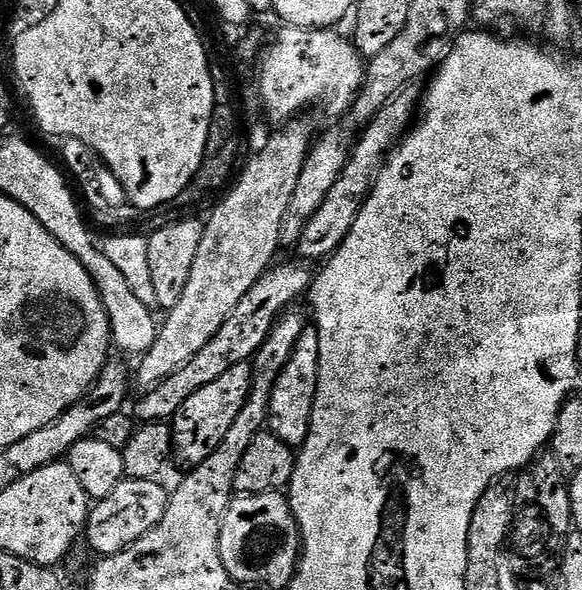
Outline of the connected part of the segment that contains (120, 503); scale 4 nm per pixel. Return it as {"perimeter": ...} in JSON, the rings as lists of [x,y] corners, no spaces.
{"perimeter":[[[154,479],[123,480],[111,492],[111,496],[100,499],[90,509],[89,521],[85,523],[84,541],[89,541],[91,549],[97,556],[116,554],[135,544],[146,534],[151,532],[163,520],[167,512],[170,491],[160,486],[160,481]]]}

